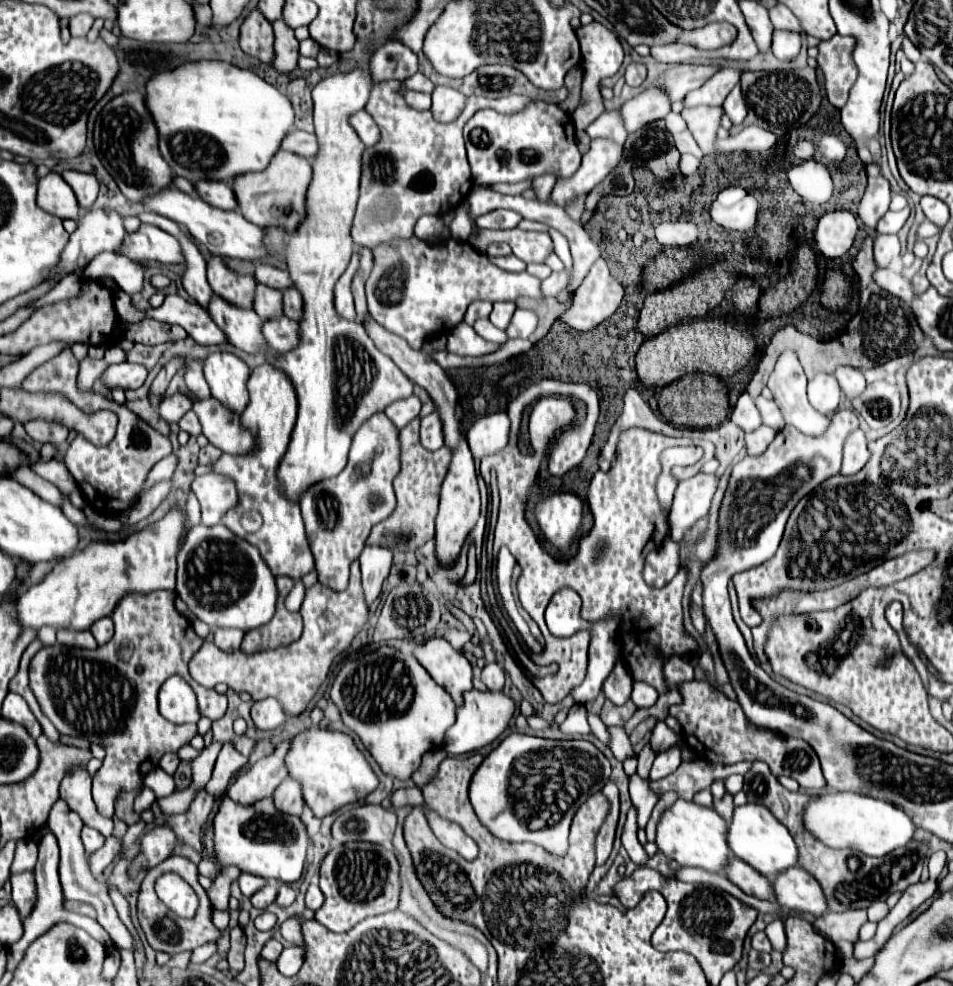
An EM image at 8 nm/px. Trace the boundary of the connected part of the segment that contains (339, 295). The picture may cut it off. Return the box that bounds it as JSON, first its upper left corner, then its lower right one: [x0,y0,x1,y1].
[334,249,360,319]

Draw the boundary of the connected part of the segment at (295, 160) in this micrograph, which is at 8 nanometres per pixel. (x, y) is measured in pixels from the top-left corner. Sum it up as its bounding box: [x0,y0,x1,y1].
[232,151,312,235]

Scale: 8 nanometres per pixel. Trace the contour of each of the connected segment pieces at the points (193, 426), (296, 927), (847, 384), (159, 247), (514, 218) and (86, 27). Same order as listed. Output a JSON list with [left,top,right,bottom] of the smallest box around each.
[[178,411,200,435],[280,917,302,945],[836,367,866,401],[116,225,180,265],[476,209,522,229],[70,13,94,35]]

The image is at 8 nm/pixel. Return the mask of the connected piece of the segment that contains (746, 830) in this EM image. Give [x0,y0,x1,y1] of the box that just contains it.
[728,805,798,879]

